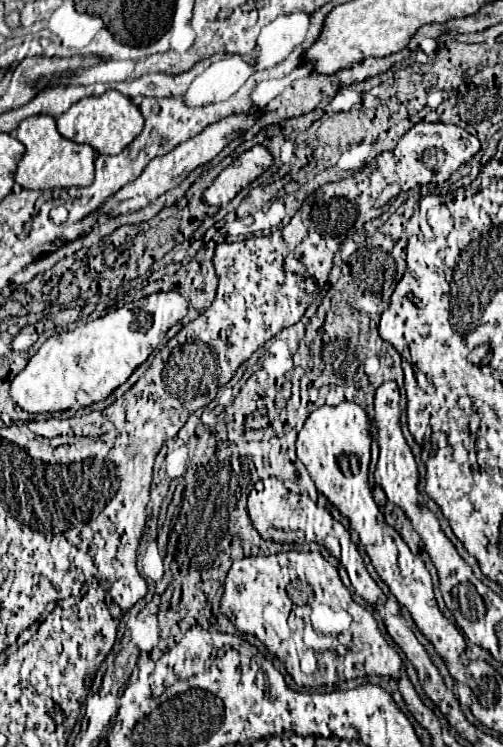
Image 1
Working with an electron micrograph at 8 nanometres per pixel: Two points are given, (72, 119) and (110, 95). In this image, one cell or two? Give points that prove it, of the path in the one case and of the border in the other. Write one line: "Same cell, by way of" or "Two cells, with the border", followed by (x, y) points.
Same cell, by way of (75, 113), (93, 102)

